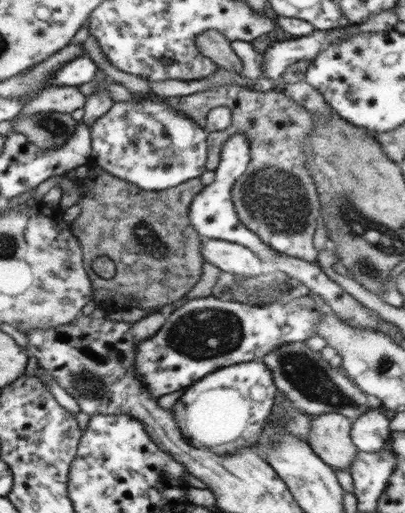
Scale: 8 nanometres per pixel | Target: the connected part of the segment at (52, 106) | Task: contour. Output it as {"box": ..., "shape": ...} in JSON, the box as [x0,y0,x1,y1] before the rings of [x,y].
{"box":[19,87,86,115],"shape":[[[47,87],[35,98],[25,102],[19,115],[31,115],[43,111],[70,114],[77,108],[84,108],[85,103],[86,97],[79,92],[77,87]]]}

